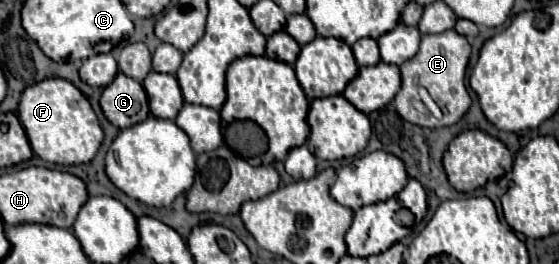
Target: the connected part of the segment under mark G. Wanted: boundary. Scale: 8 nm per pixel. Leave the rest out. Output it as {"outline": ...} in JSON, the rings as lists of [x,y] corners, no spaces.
{"outline":[[[119,72],[101,94],[101,108],[107,120],[117,128],[129,128],[149,116],[147,94],[143,86]]]}

